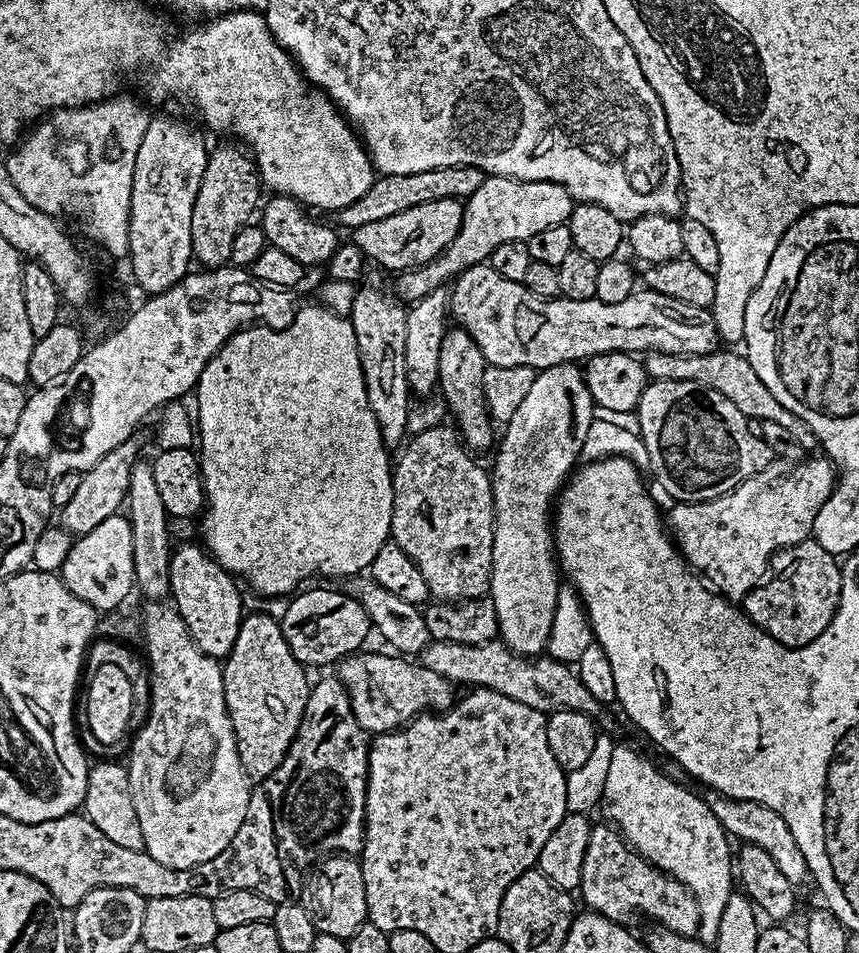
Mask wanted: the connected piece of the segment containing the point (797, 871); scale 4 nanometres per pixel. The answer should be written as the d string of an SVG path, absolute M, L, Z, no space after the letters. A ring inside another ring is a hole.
M711 790L705 791L703 798L710 806L710 810L714 810L714 818L718 818L718 822L724 826L724 831L729 837L736 839L737 836L737 841L762 846L762 850L770 854L771 860L778 865L778 870L782 870L782 875L790 883L800 886L803 885L804 879L806 881L809 879L806 854L802 854L802 846L798 846L798 838L790 834L790 826L786 826L786 818L782 818L778 810L770 810L770 806L762 806L753 800L731 800L721 792Z

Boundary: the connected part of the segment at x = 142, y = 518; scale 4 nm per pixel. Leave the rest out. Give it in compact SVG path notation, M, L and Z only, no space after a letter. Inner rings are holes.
M137 462L132 468L126 501L126 515L132 527L135 591L141 592L144 596L152 596L148 598L167 597L174 544L168 541L170 517L166 506L162 506L162 497L158 495L158 486L154 482L154 470L151 463Z

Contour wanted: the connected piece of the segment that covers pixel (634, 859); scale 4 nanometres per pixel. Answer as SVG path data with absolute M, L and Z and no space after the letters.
M607 823L596 824L590 834L589 845L586 848L586 856L582 863L582 876L578 889L578 896L585 900L591 911L610 918L615 924L631 925L635 916L645 916L652 920L653 925L669 928L682 936L695 937L700 931L700 915L698 914L698 902L694 894L682 882L660 869L654 867L646 858L642 858L628 845L628 841L620 835L615 827Z

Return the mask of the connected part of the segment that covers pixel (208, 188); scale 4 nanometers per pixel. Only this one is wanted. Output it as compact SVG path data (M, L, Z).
M220 144L209 151L206 174L202 174L202 186L198 186L198 198L194 198L194 214L190 214L192 255L205 269L223 268L229 263L234 238L257 215L261 203L256 161L243 147L232 144Z

